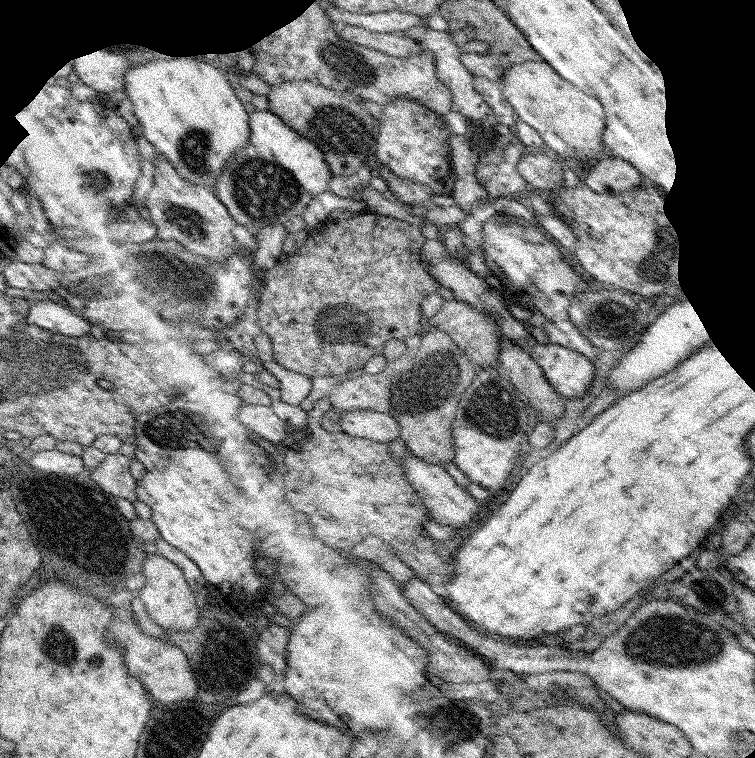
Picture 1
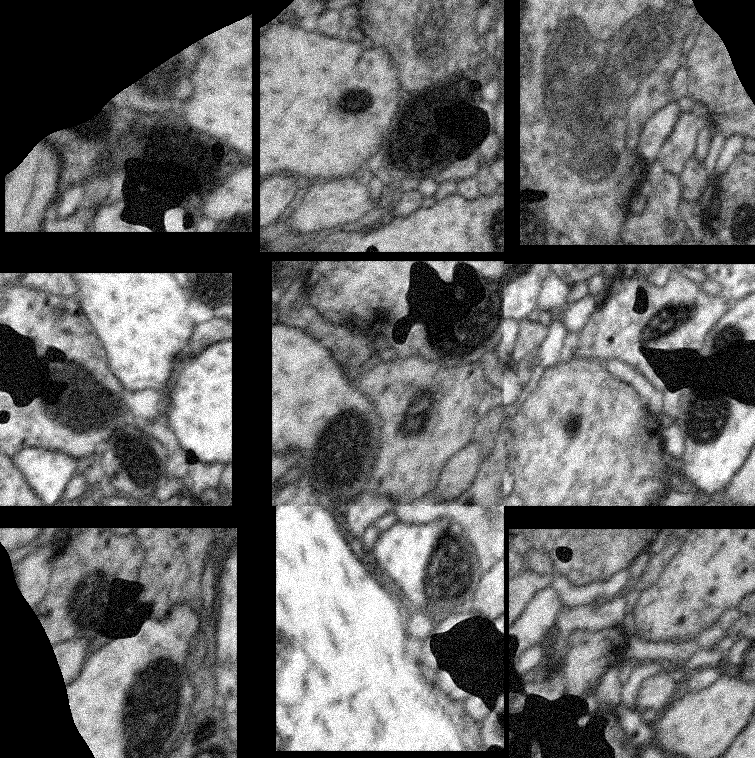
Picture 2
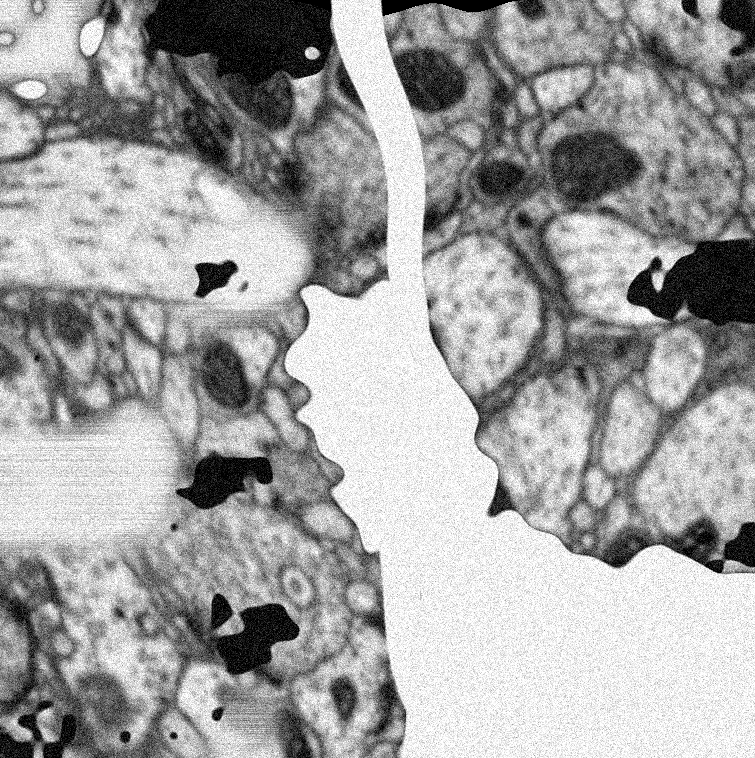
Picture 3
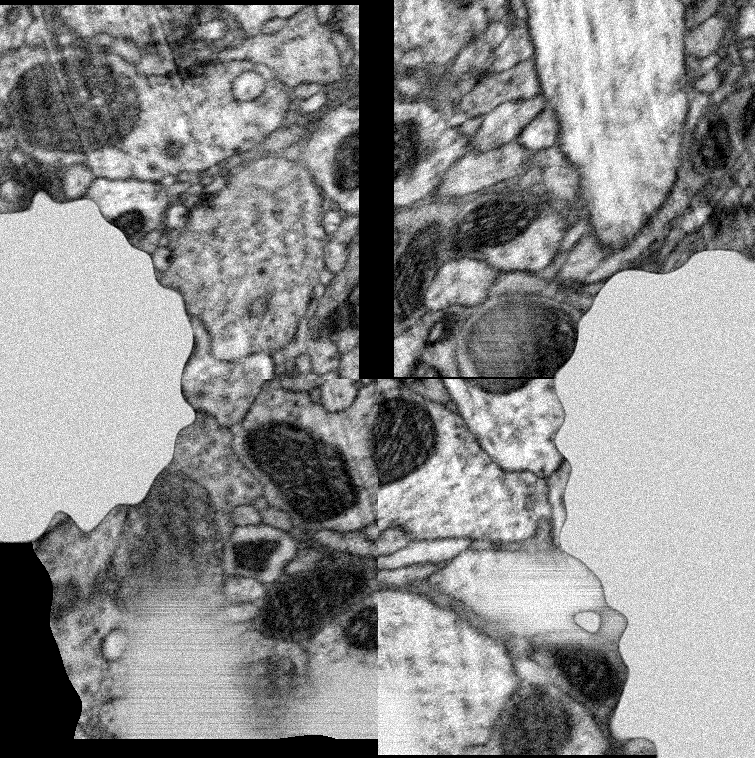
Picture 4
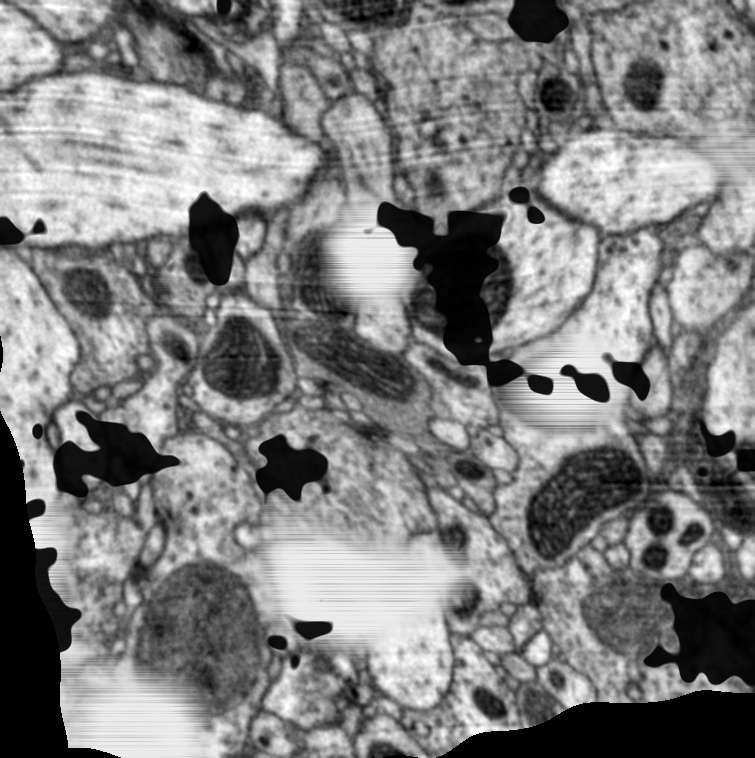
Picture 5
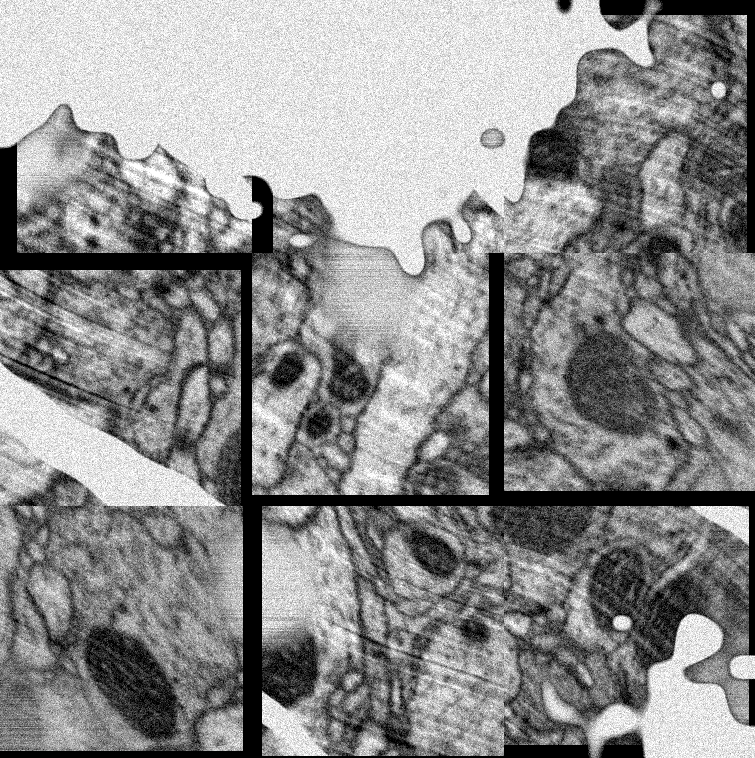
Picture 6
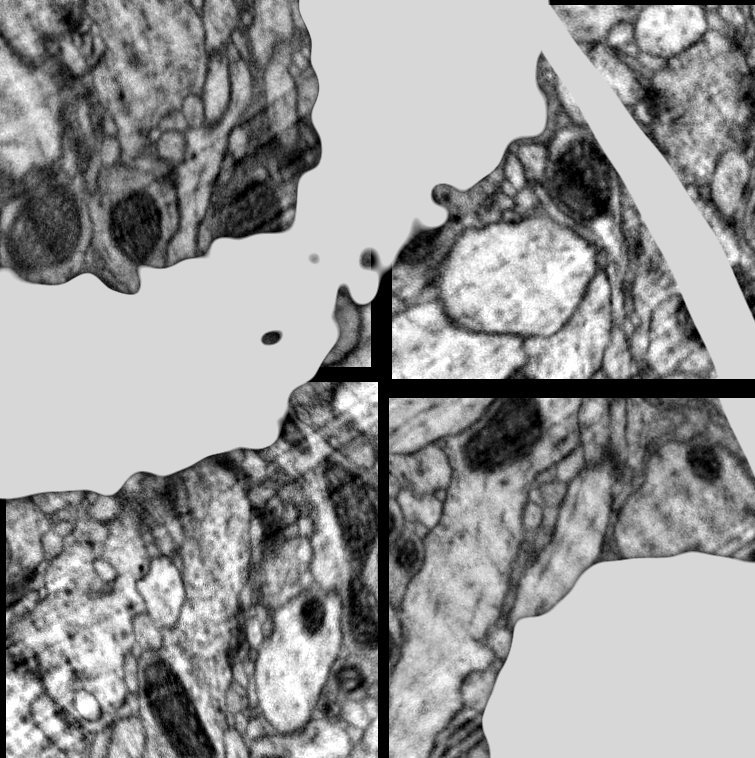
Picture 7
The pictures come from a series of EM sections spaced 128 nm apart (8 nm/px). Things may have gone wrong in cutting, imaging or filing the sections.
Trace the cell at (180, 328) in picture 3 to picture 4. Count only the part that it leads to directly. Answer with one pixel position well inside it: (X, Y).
(561, 180)

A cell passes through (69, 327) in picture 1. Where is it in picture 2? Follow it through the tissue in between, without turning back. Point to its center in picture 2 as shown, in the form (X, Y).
(652, 136)

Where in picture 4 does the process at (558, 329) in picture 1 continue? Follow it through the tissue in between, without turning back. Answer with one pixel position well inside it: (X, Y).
(520, 83)

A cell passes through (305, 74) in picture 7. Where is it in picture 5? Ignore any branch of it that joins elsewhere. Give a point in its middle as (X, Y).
(367, 153)

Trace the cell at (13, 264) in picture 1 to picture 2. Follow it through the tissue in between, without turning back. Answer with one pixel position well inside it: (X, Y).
(681, 145)

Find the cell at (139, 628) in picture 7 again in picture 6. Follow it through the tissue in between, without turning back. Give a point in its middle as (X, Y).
(673, 377)

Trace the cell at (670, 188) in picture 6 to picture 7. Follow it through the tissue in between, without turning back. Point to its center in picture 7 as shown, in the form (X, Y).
(729, 178)

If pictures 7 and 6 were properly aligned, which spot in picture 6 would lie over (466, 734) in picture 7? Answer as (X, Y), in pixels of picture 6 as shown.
(436, 466)

